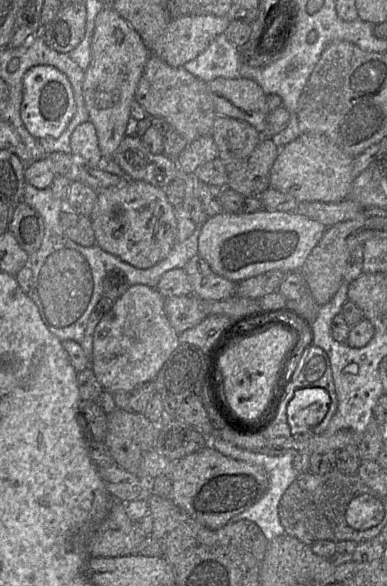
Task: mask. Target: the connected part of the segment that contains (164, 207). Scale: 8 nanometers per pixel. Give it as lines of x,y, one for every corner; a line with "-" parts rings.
130,180
116,189
99,191
89,219
96,245
136,269
146,270
157,265
170,254
177,242
174,207
168,202
163,188
157,188
145,182

